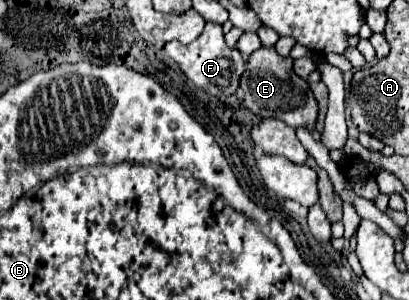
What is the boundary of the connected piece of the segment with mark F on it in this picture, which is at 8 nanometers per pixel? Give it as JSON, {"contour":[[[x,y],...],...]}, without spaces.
{"contour":[[[207,23],[203,33],[189,45],[181,45],[179,41],[169,41],[165,45],[165,53],[181,67],[181,71],[205,93],[209,95],[233,95],[239,87],[241,73],[245,71],[245,59],[237,49],[229,49],[223,31],[215,23]]]}

